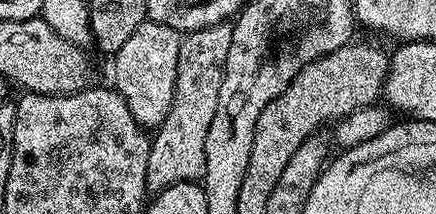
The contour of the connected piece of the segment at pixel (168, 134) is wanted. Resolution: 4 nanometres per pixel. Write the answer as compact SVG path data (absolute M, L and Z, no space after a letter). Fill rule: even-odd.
M230 23L205 26L196 32L186 33L180 39L173 106L169 106L165 122L151 136L149 166L145 166L148 193L164 192L174 184L202 181L205 174L205 138L209 138L209 125L213 122L213 114L217 114L217 94L221 94L229 42L233 42Z

